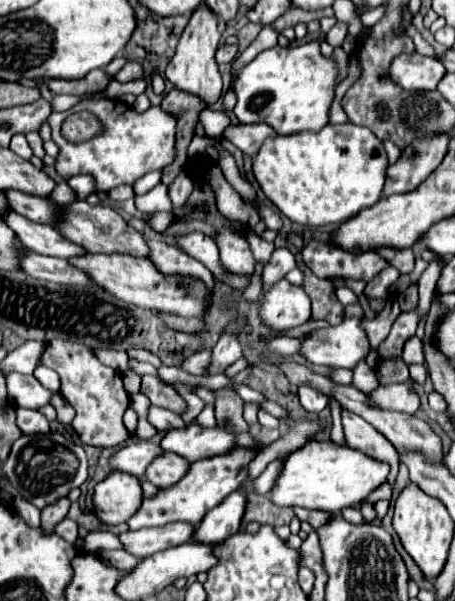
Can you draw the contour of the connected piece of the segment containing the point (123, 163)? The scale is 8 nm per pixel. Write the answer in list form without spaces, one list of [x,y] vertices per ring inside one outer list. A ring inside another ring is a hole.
[[[84,100],[76,104],[74,108],[66,112],[52,112],[48,116],[48,124],[52,128],[52,140],[60,148],[60,154],[56,156],[56,172],[68,180],[78,174],[88,174],[96,182],[96,192],[108,192],[116,186],[128,184],[134,186],[138,178],[142,178],[150,170],[162,170],[174,160],[174,136],[176,136],[176,120],[166,114],[160,106],[150,106],[146,112],[136,112],[132,106],[116,100]],[[78,110],[90,110],[98,116],[98,120],[104,124],[104,132],[88,142],[82,144],[70,144],[60,134],[62,122],[78,112]]]

